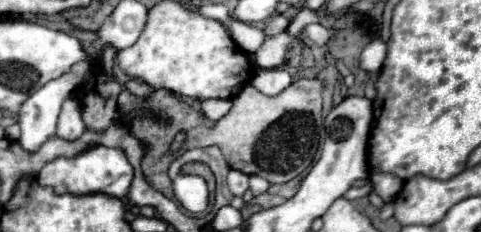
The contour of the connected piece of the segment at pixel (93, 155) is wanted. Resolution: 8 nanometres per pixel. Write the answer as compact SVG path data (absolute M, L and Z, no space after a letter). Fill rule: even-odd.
M102 144L88 146L74 158L54 158L50 160L38 174L38 182L42 186L52 186L58 190L58 194L70 192L70 194L92 194L92 192L104 192L114 194L118 198L126 198L130 184L134 178L134 168L128 162L122 148L108 148Z

